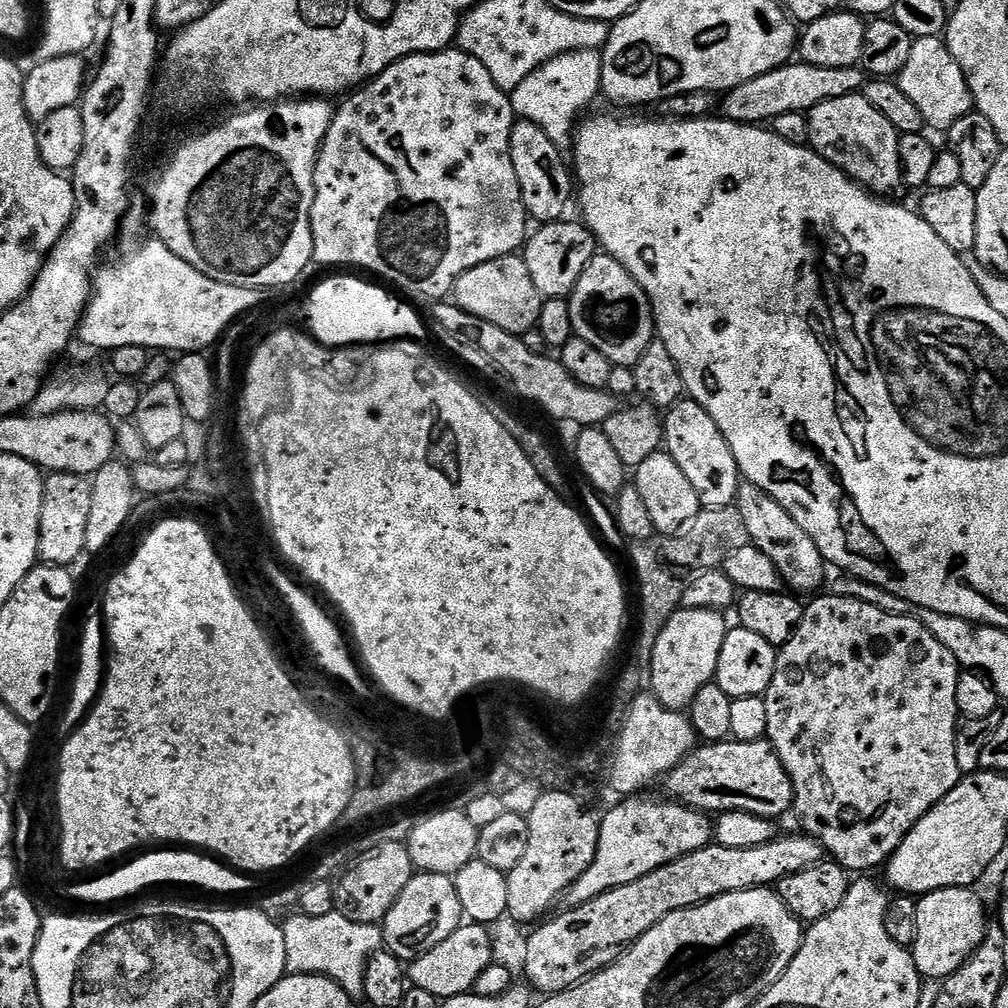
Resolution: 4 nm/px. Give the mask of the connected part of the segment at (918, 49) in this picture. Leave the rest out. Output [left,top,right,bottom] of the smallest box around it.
[898,36,973,134]

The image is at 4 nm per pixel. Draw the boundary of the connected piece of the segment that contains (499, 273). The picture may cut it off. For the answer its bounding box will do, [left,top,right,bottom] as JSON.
[450,254,545,337]

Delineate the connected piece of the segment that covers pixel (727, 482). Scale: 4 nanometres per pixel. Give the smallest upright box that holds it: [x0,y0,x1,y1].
[662,398,742,510]

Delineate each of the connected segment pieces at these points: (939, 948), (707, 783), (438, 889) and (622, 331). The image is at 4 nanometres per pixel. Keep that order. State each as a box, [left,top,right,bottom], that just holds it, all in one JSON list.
[[911,888,986,982],[666,738,794,820],[382,872,463,961],[567,254,656,368]]

